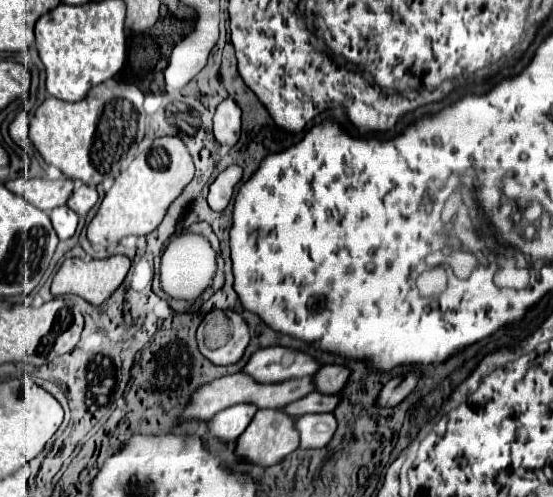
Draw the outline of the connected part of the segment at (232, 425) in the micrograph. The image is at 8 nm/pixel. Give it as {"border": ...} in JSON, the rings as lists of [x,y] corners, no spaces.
{"border":[[[239,403],[239,405],[229,407],[221,413],[217,413],[209,421],[211,423],[211,433],[217,435],[223,441],[233,441],[247,429],[255,411],[257,411],[257,405],[249,405],[249,403]]]}

